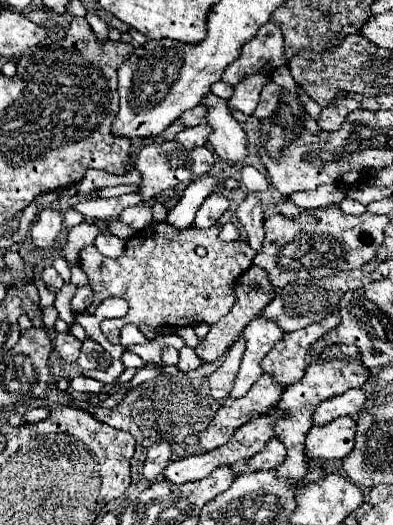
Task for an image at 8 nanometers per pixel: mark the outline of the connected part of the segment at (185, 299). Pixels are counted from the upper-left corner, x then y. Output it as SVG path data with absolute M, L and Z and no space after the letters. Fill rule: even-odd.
M153 222L149 228L139 230L131 240L127 240L125 250L117 258L107 258L97 248L87 246L81 252L81 270L91 278L91 290L93 290L93 302L87 308L87 312L95 312L99 302L105 298L123 298L129 304L129 310L123 318L111 318L101 322L101 332L107 336L109 342L119 344L121 342L121 328L127 324L133 326L149 326L149 328L161 328L161 326L191 326L191 324L215 324L221 316L225 316L233 302L235 296L231 292L231 286L239 278L243 270L251 266L251 260L255 256L255 250L249 246L245 240L231 240L225 242L219 238L221 226L213 224L211 228L185 228L179 230L167 222Z

